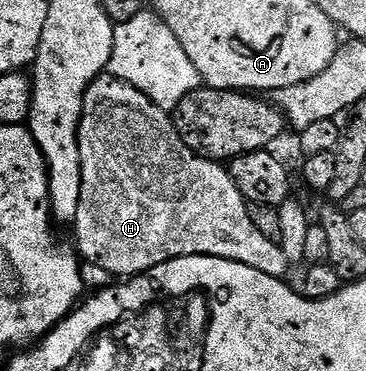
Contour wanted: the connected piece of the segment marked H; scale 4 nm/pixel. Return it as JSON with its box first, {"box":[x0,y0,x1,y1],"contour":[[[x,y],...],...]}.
{"box":[71,72,291,280],"contour":[[[108,72],[91,83],[85,94],[83,116],[77,135],[79,136],[79,160],[83,164],[83,192],[79,196],[79,208],[75,220],[71,223],[71,230],[77,236],[76,251],[86,263],[99,268],[107,268],[107,272],[111,276],[116,276],[121,280],[131,279],[136,274],[145,274],[151,268],[155,268],[167,260],[175,260],[179,256],[215,256],[223,260],[247,264],[247,268],[259,268],[259,272],[279,279],[284,279],[285,273],[291,270],[291,264],[281,245],[267,240],[267,236],[263,236],[263,232],[259,232],[259,228],[255,228],[249,215],[249,203],[245,201],[239,188],[235,188],[235,180],[229,175],[228,169],[222,163],[212,162],[209,158],[201,158],[195,152],[191,152],[187,148],[187,144],[183,144],[170,111],[160,110],[147,96],[143,96],[143,92],[139,92],[131,84],[113,77]]]}

